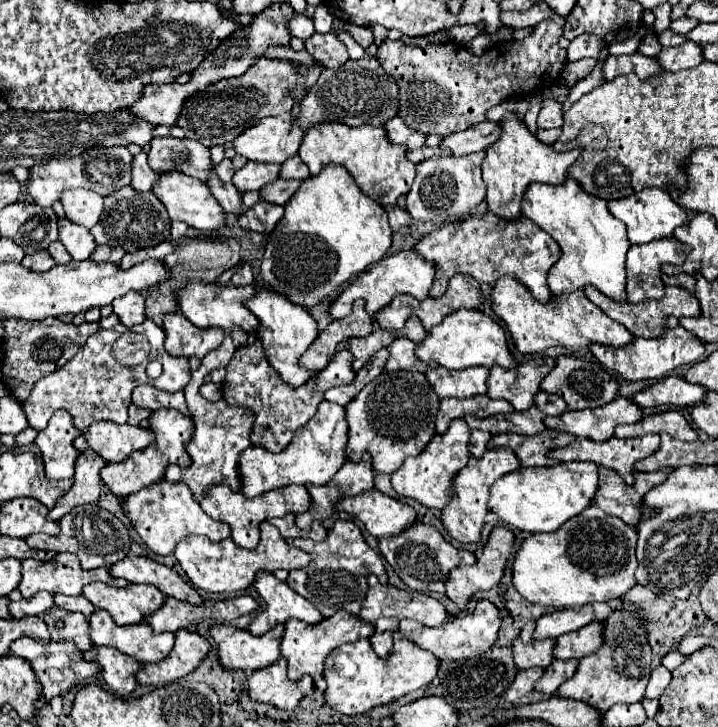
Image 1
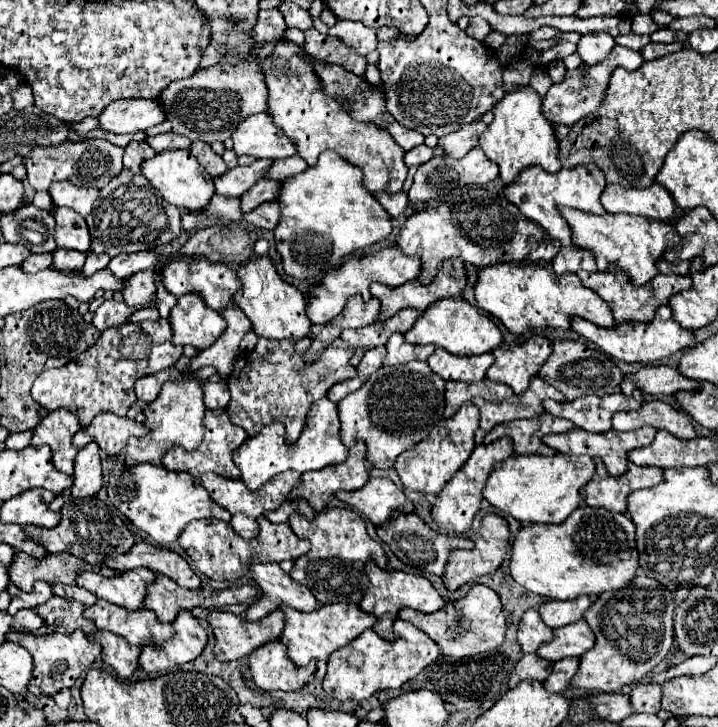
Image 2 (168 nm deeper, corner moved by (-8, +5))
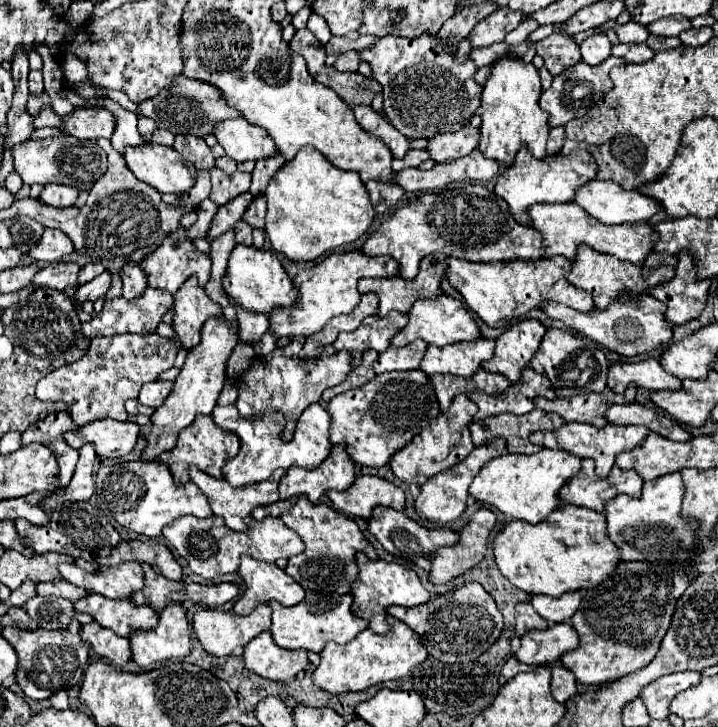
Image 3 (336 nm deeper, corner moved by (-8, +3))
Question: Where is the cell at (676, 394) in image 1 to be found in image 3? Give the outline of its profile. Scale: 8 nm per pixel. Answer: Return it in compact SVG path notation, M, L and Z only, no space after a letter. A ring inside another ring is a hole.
M646 358L640 362L610 364L608 388L612 392L622 394L628 384L642 386L650 392L654 392L654 390L680 390L680 386L682 386L682 382L676 376L664 372L660 362L654 358Z

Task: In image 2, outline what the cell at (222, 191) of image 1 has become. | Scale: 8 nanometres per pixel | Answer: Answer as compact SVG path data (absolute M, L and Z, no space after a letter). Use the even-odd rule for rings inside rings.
M192 142L192 148L190 152L196 156L198 164L212 176L212 178L218 178L222 174L226 174L228 166L224 164L222 156L218 156L208 144L200 144L200 142Z

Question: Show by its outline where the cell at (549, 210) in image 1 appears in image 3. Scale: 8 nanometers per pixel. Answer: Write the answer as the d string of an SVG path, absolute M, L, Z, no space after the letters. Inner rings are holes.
M526 146L520 148L512 166L498 176L494 186L494 194L508 202L508 208L516 222L528 224L528 206L542 204L542 202L572 202L574 190L580 188L584 182L596 178L596 162L586 150L572 150L568 156L548 156L548 158L534 158Z

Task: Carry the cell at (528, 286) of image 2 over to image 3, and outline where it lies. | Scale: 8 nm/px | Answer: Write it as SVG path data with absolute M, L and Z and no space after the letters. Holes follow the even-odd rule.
M552 256L538 260L508 260L508 262L468 262L460 258L446 258L446 278L464 296L466 306L476 312L488 326L498 328L508 320L520 318L534 308L540 308L544 300L556 300L580 312L592 310L592 296L566 280L566 272L572 262L568 258Z

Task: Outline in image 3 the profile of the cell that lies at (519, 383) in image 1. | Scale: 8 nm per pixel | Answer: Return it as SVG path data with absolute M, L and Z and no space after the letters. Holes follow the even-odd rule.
M522 320L512 324L496 340L494 356L490 362L482 362L482 368L488 372L504 374L510 382L518 382L520 370L526 368L530 358L536 354L544 332L546 328L538 320Z

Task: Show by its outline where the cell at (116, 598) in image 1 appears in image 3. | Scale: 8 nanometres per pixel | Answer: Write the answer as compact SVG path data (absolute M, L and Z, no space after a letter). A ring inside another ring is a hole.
M120 562L100 572L86 572L76 564L58 564L58 572L64 580L84 588L86 592L98 592L106 598L130 598L132 592L142 590L144 574L140 562Z

